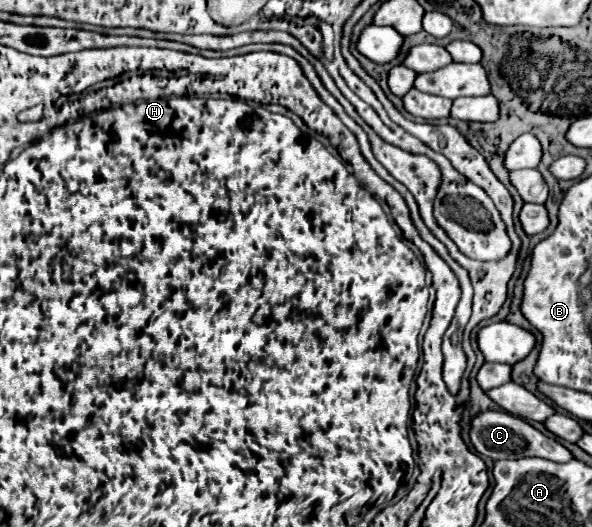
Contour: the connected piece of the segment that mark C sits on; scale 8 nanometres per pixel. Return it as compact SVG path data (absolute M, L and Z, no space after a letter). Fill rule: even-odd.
M484 411L478 417L472 419L472 431L470 441L478 455L490 457L490 459L520 459L520 457L542 457L556 463L568 463L572 459L572 453L550 435L544 435L536 427L532 427L526 419L514 417L506 411Z

